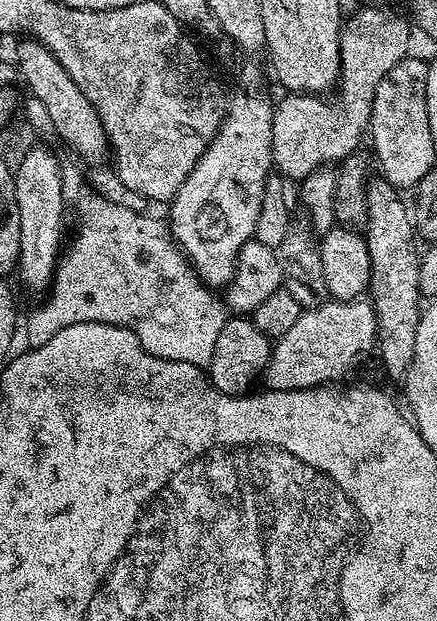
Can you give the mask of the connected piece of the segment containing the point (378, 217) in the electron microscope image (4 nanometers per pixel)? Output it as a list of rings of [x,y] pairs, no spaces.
[[[383,178],[371,179],[366,185],[368,214],[364,235],[370,255],[369,299],[378,318],[377,351],[382,351],[382,364],[390,376],[405,377],[416,354],[416,326],[420,315],[418,270],[420,248],[414,245],[416,229],[408,204],[401,200],[399,189]]]

